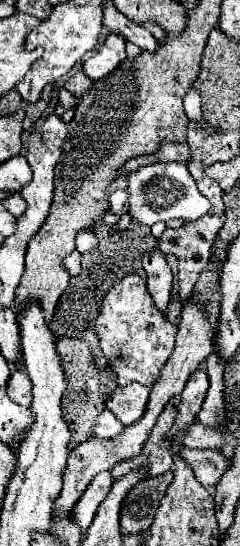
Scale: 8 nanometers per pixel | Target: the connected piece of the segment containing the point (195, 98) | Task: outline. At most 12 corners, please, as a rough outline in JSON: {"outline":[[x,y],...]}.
{"outline":[[189,89],[185,95],[185,113],[191,121],[201,123],[207,133],[215,129],[201,119],[201,93]]}

